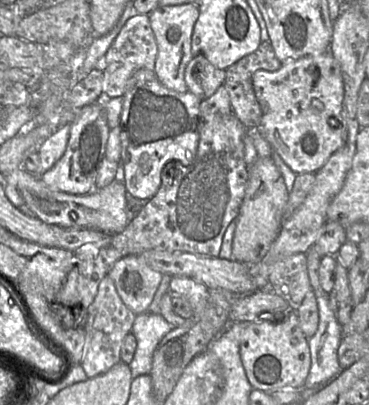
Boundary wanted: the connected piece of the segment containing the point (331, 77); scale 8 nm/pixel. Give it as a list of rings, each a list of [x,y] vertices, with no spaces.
[[[330,48],[328,52],[325,53],[308,55],[282,63],[281,67],[277,71],[257,70],[252,76],[252,84],[255,96],[262,109],[262,121],[260,124],[261,134],[294,173],[315,173],[344,143],[346,137],[346,122],[342,116],[344,83],[340,67],[337,61],[334,59],[333,55],[330,53]]]

